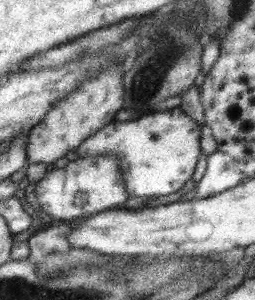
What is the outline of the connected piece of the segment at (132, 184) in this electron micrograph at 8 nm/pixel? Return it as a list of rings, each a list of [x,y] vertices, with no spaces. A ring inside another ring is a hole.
[[[178,106],[163,111],[151,110],[129,122],[113,120],[87,137],[76,151],[80,157],[117,155],[130,198],[151,198],[177,192],[192,179],[202,153],[200,144],[199,123]]]

